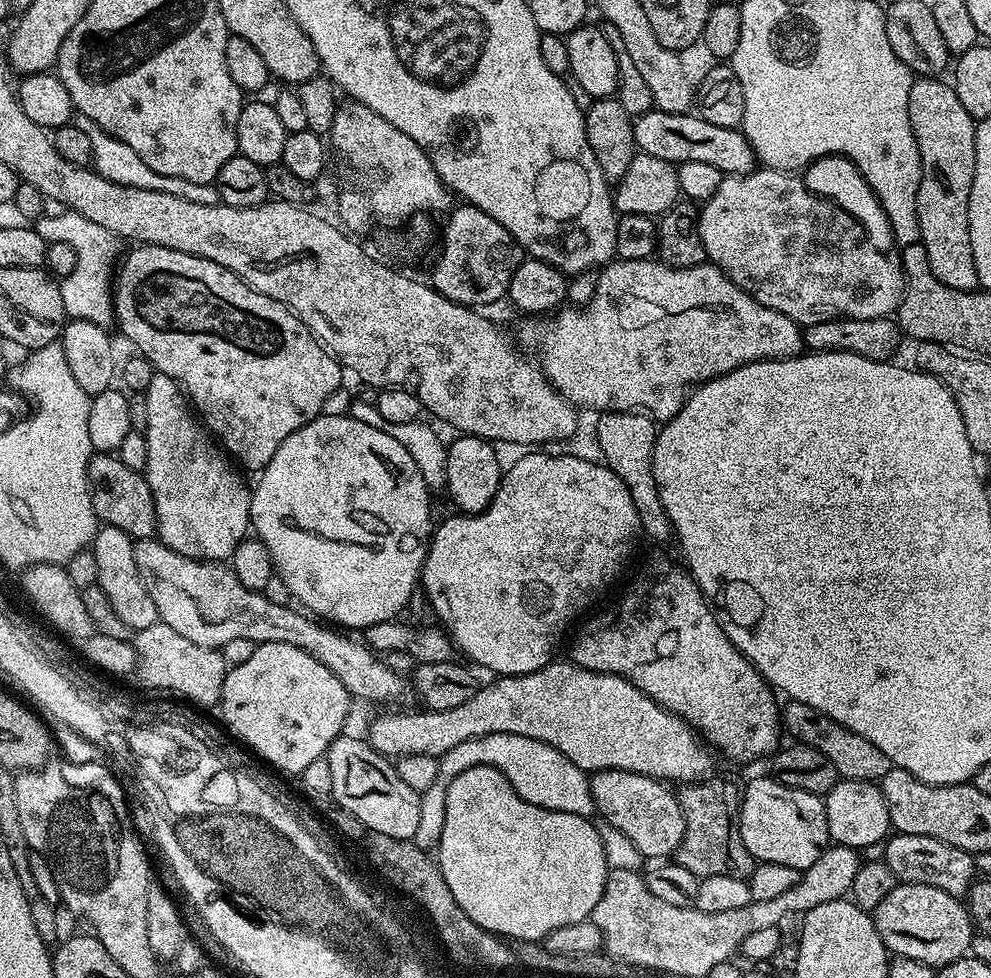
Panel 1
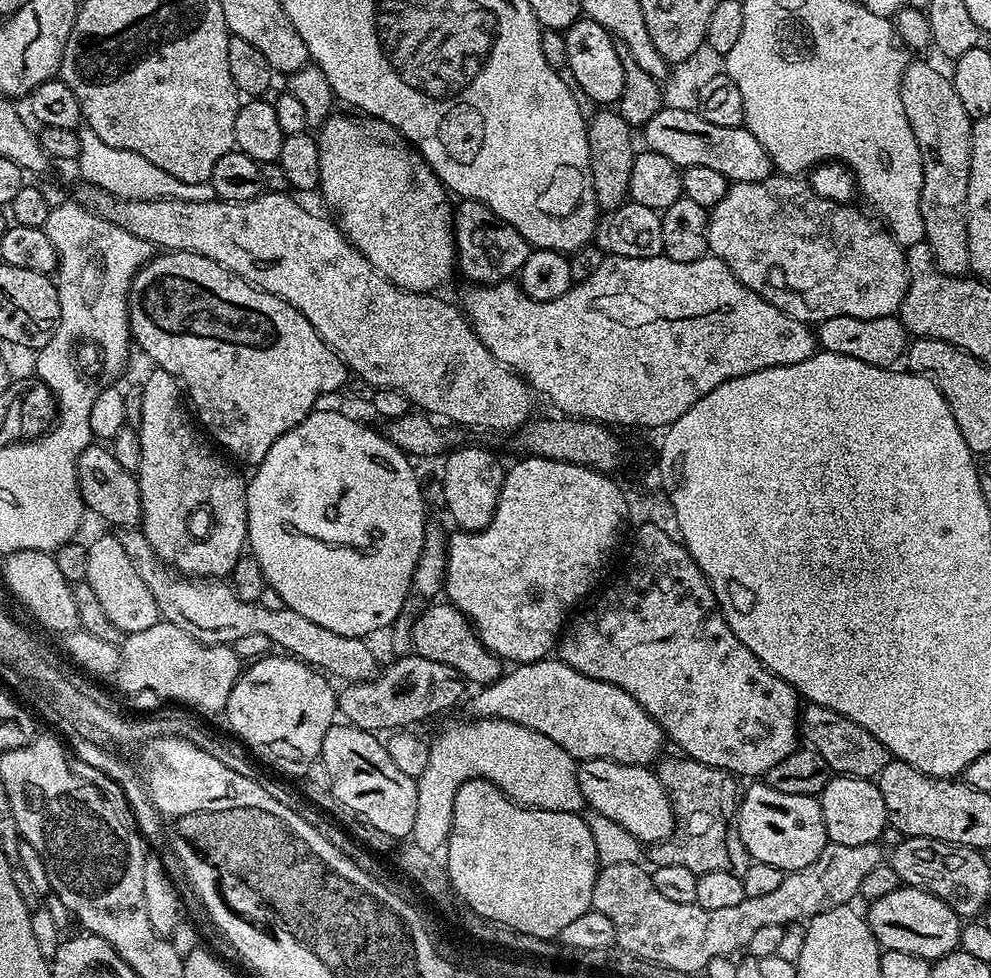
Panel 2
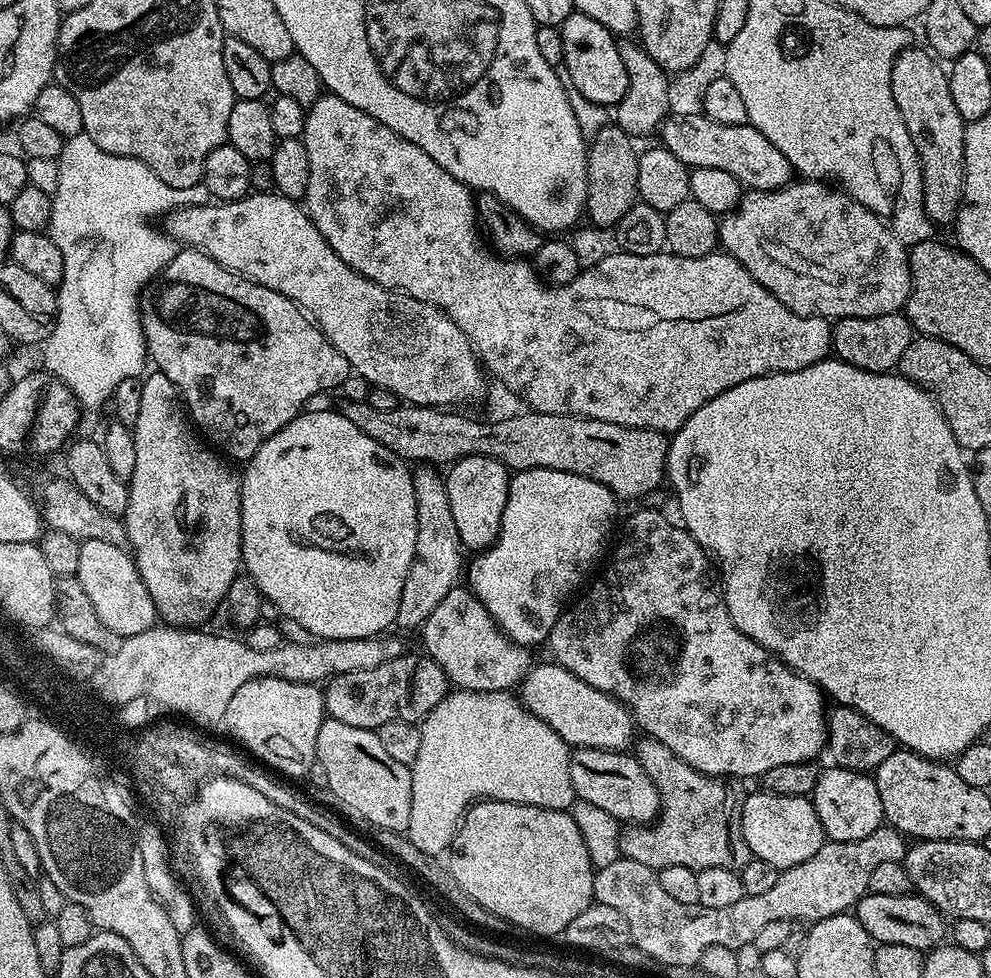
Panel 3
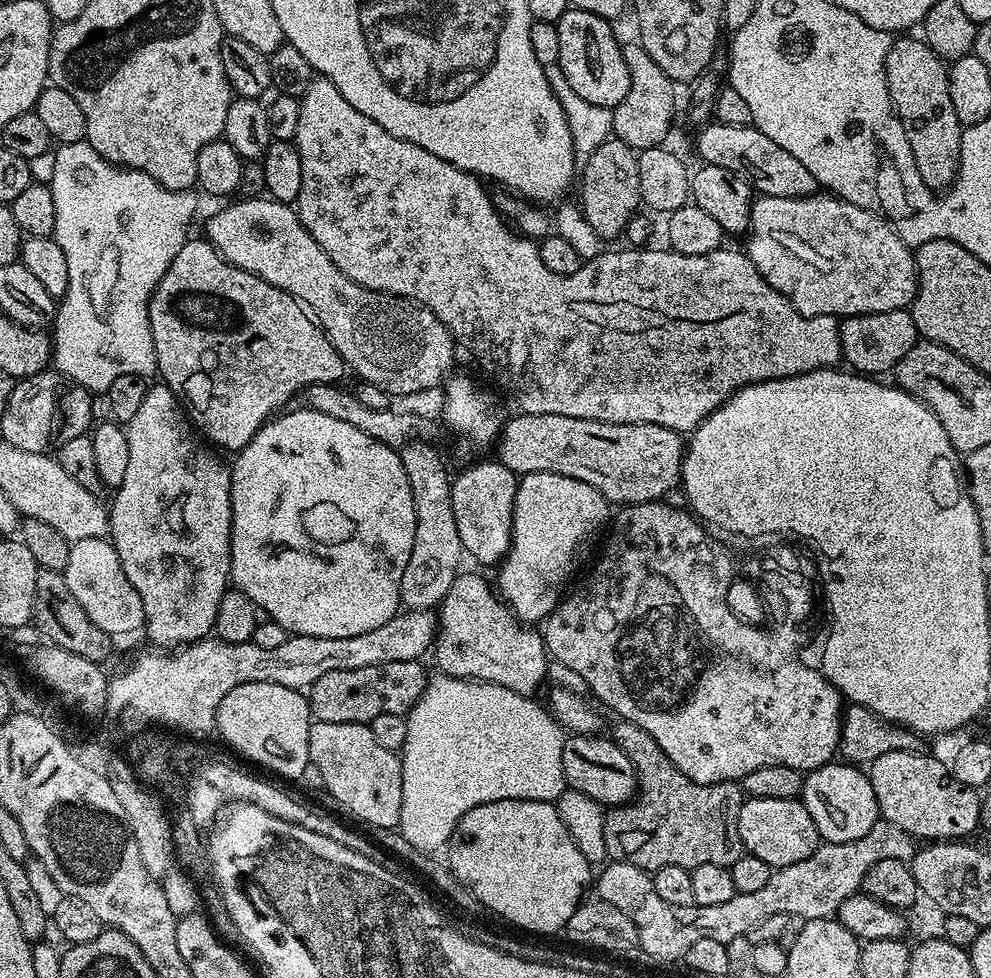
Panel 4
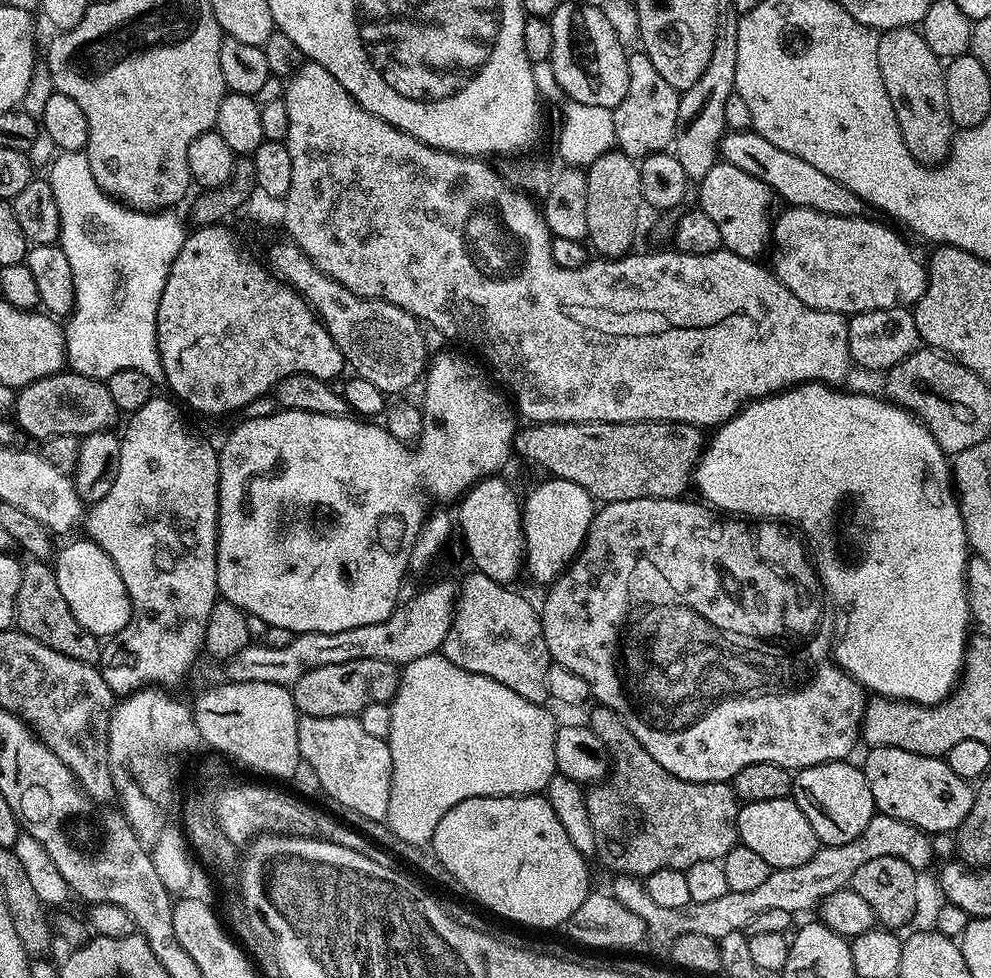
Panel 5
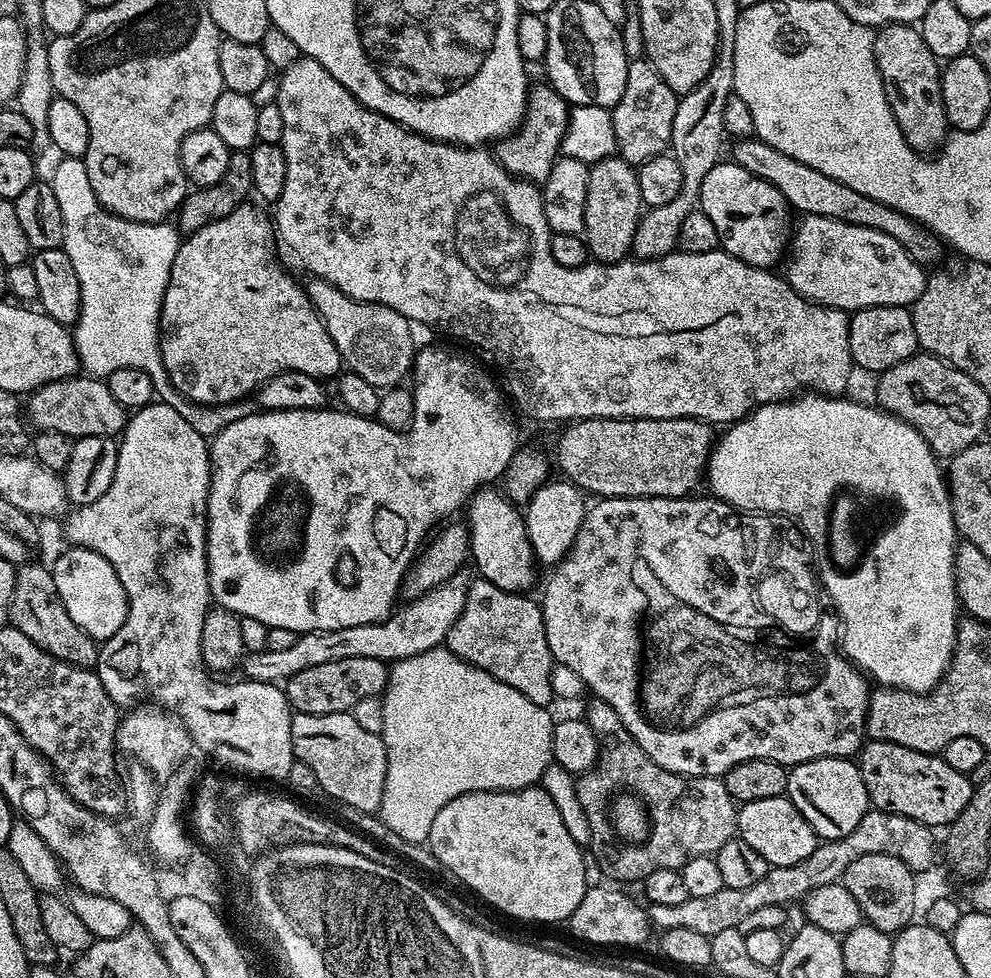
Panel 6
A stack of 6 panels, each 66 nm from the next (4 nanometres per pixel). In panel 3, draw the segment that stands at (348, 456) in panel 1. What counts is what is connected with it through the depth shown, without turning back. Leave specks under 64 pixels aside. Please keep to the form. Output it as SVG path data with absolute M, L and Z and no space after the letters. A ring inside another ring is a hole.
M305 410L294 417L289 424L282 426L278 434L266 438L262 446L243 465L240 476L240 513L242 530L240 531L240 559L243 571L258 586L261 597L268 600L281 612L284 620L298 622L307 630L309 637L322 640L367 640L379 637L388 627L396 623L399 602L402 600L402 586L405 585L407 571L414 560L414 548L417 541L418 515L415 506L412 472L403 459L386 447L379 445L373 438L367 437L353 422L350 422L340 410L334 412L312 412Z

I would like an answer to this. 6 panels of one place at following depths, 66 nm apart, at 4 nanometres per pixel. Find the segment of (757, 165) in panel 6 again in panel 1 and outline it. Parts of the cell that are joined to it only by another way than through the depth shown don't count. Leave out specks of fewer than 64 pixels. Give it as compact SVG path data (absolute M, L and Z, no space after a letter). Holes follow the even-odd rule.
M653 110L635 117L634 142L639 151L654 154L679 166L682 162L706 162L730 176L745 176L757 167L756 155L740 128L723 128L706 122L698 114L666 113Z

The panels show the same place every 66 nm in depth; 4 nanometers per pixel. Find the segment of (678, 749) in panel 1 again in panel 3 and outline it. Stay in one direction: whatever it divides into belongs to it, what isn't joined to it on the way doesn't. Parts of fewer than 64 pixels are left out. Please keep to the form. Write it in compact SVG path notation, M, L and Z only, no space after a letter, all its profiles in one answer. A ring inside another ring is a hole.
M547 663L530 667L519 683L518 699L524 708L530 710L534 718L546 722L546 726L550 726L550 730L573 749L597 748L611 752L631 749L638 725L628 707L610 694L590 686L590 682L582 682L582 678L570 674L570 670L562 665Z

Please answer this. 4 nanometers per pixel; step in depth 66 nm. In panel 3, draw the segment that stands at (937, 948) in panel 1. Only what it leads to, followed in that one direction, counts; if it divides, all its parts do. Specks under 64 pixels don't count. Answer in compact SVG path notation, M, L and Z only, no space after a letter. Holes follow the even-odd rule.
M868 892L856 903L854 915L862 930L866 930L868 937L876 944L901 944L911 948L931 950L946 936L945 917L931 902L919 894L895 896Z

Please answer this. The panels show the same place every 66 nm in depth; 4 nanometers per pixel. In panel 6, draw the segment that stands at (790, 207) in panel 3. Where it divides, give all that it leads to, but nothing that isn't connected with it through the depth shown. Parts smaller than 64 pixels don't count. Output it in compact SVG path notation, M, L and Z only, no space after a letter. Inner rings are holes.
M805 215L804 220L790 236L790 255L786 279L788 285L800 296L805 296L814 304L825 304L827 308L841 308L846 313L854 313L859 308L874 306L898 306L908 308L915 304L926 283L926 272L890 234L870 226L854 226L825 216Z

